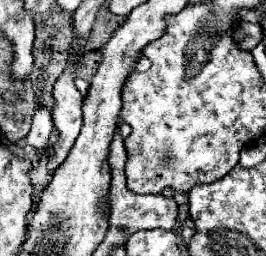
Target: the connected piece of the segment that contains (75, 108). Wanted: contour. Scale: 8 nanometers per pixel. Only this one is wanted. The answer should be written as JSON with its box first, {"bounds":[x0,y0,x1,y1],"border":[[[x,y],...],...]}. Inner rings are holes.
{"bounds":[48,62,82,180],"border":[[[72,62],[64,68],[64,72],[58,76],[52,96],[54,96],[54,108],[52,108],[52,120],[54,128],[58,132],[58,140],[54,144],[54,158],[48,160],[48,180],[52,178],[52,172],[64,162],[70,148],[74,146],[80,128],[82,128],[82,94],[74,86],[74,78],[78,74],[78,68],[72,68]]]}

